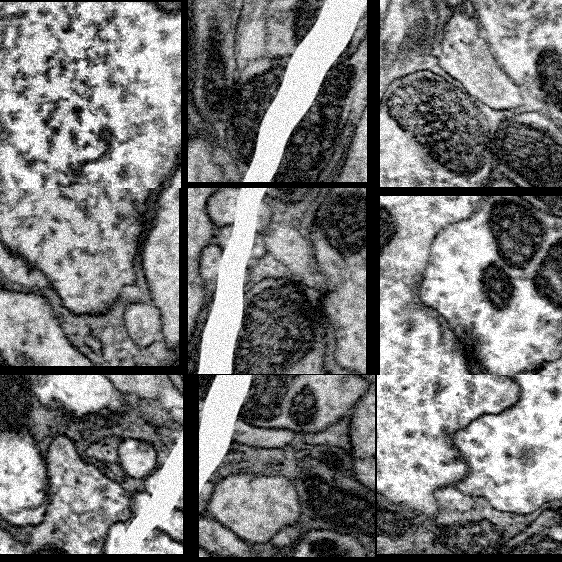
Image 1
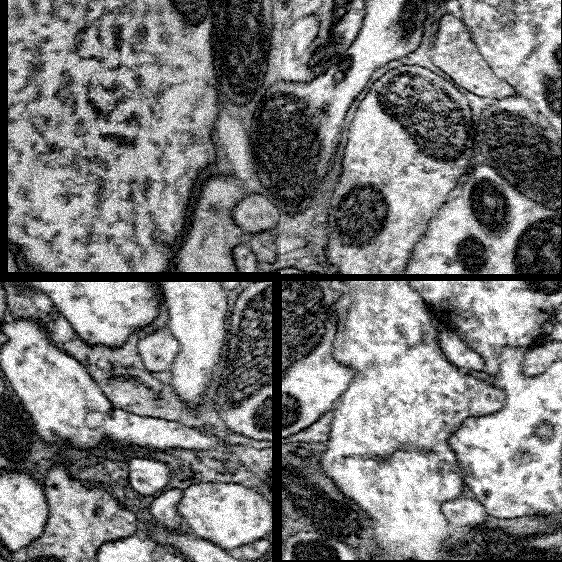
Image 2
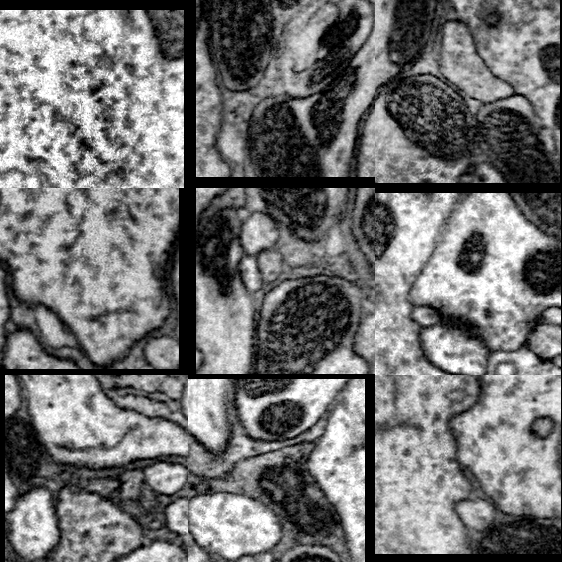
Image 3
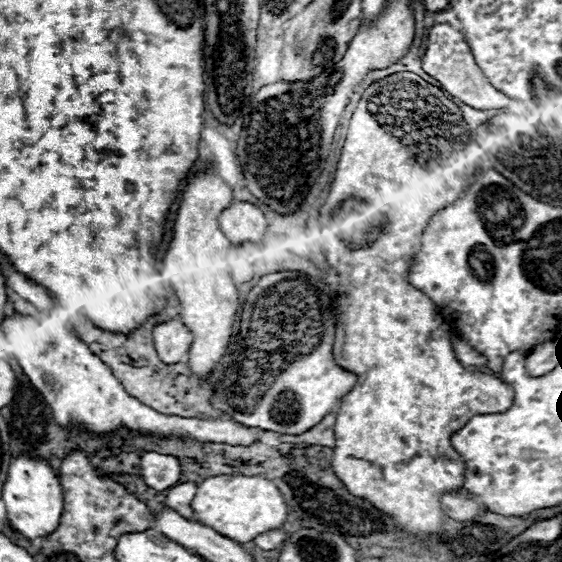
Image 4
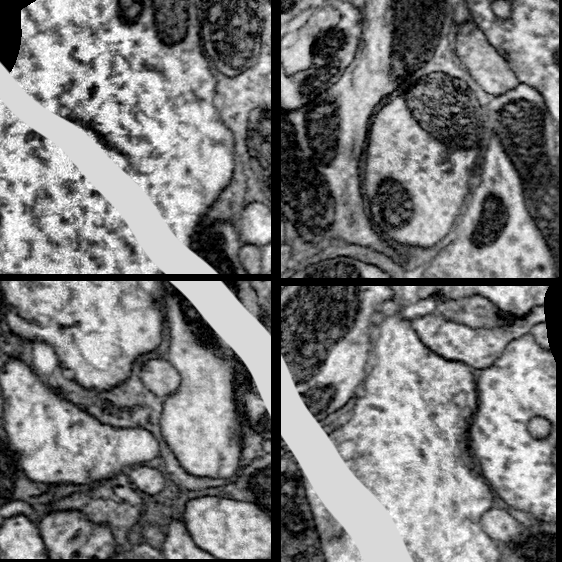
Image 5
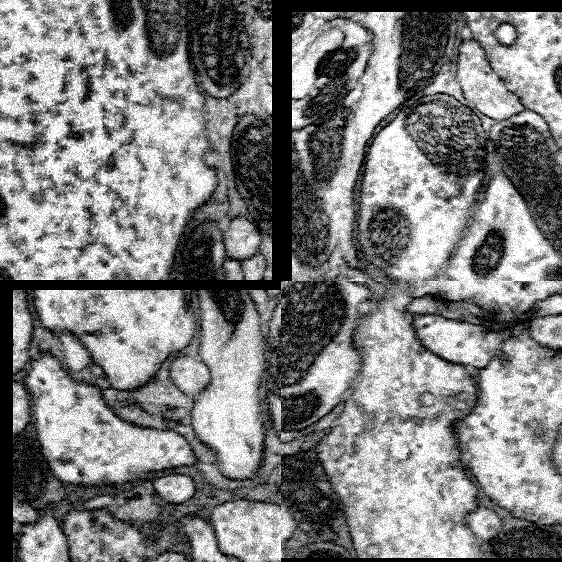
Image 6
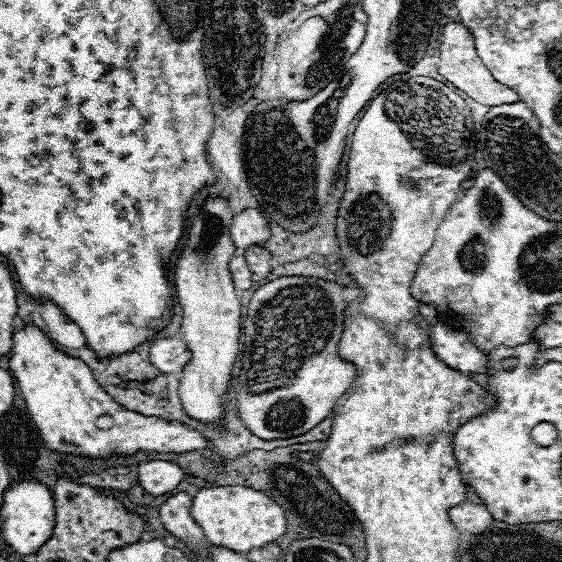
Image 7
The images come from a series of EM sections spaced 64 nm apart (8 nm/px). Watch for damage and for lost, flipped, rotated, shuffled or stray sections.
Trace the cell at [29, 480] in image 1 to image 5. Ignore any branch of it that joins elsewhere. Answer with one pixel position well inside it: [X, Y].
[19, 545]

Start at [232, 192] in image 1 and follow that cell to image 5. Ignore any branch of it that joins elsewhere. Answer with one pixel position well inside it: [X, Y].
[259, 225]

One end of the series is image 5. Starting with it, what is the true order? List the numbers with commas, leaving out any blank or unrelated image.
5, 6, 3, 7, 2, 4, 1

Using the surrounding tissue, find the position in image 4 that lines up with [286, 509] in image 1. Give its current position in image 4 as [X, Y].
[268, 506]

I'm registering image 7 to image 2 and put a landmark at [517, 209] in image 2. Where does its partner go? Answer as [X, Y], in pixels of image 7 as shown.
[519, 216]

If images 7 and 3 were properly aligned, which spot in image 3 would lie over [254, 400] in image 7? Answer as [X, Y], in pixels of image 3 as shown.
[244, 404]

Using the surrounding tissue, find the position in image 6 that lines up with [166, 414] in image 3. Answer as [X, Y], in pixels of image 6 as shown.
[174, 424]

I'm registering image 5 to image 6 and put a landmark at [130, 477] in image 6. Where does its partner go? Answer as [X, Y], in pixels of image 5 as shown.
[103, 467]

